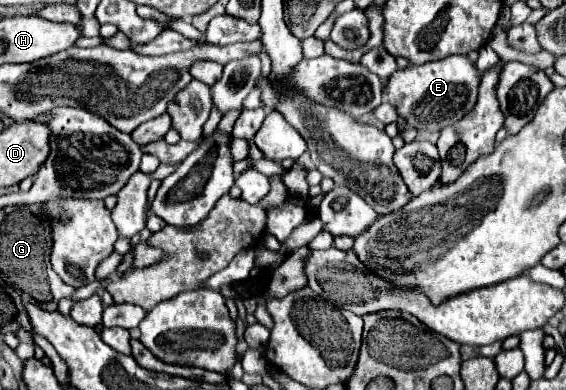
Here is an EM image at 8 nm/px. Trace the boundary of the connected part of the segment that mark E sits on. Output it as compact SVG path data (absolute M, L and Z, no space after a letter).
M449 56L439 62L429 62L421 66L407 66L405 70L397 70L395 76L387 80L387 88L383 96L389 104L393 104L401 118L407 120L407 126L419 130L443 130L449 124L459 122L477 102L479 88L479 72L475 64L463 56Z

